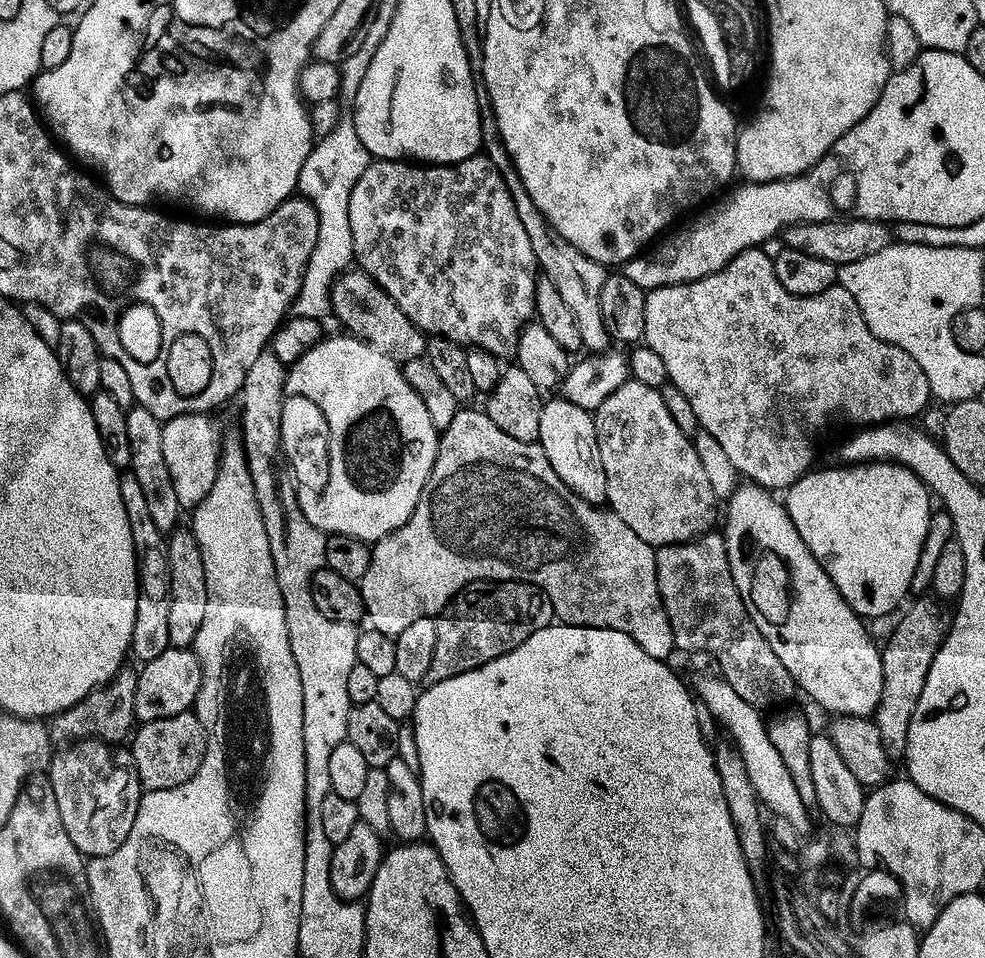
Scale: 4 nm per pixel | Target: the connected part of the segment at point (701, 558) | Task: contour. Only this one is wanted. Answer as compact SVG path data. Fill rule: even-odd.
M707 532L682 544L661 545L656 551L656 581L676 648L689 654L709 652L721 664L721 677L755 708L778 708L798 689L793 675L779 661L750 618L730 573L723 535Z

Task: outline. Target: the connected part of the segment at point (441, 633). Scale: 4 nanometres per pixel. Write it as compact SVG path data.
M478 580L469 584L436 617L438 639L423 683L446 682L446 678L481 668L486 662L505 656L526 642L529 634L553 623L553 620L550 598L546 598L536 584L525 584L523 580Z

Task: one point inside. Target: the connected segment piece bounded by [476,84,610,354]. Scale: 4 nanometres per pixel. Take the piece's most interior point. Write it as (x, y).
(579, 280)

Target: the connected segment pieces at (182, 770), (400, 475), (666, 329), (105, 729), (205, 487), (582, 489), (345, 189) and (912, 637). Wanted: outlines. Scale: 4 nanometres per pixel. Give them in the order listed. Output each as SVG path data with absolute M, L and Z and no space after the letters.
M192 710L140 724L131 737L130 751L141 789L144 792L172 790L174 786L182 786L182 782L190 782L198 774L198 766L202 766L207 745L206 730Z
M351 334L339 335L325 335L314 347L305 350L287 369L286 380L290 385L291 391L310 398L310 401L314 402L322 410L322 414L326 416L326 422L329 423L330 476L322 493L324 517L318 520L319 528L325 534L353 536L365 542L375 542L384 536L389 536L394 530L401 528L410 518L410 514L426 486L426 478L430 478L430 470L434 466L438 429L434 426L434 422L430 422L430 414L427 413L426 406L422 403L422 398L418 398L414 386L410 386L410 382L406 382L404 369L401 365L397 364L395 360L386 358L386 354L378 354L378 350L374 350L374 346L362 343L357 336Z
M759 247L742 250L722 270L701 280L689 284L667 284L661 288L651 289L646 295L643 343L662 358L669 381L686 396L699 427L714 436L715 441L722 446L723 452L736 467L737 473L751 483L761 484L763 488L769 490L777 490L776 488L786 490L791 484L798 482L798 478L808 473L815 465L812 463L816 460L816 439L819 438L820 432L826 431L828 424L834 423L835 420L841 420L844 424L856 424L852 426L904 422L909 418L919 417L933 399L930 382L926 374L922 374L922 366L918 366L918 362L914 362L914 358L910 358L906 350L878 338L868 329L862 318L862 310L858 310L858 302L854 302L850 290L846 290L837 282L822 294L813 296L790 294L782 287L782 282L778 282L778 274L774 274L772 260L766 258Z
M135 667L121 668L107 684L101 684L99 688L86 694L86 698L82 698L74 706L67 708L65 712L57 712L55 716L51 717L50 735L53 745L67 746L75 741L89 738L107 740L113 746L127 741L137 723L134 710L136 673Z
M191 412L165 420L162 424L162 455L166 457L166 470L170 470L170 482L174 482L174 494L178 494L178 502L184 510L194 510L202 502L202 498L210 494L210 486L214 486L214 478L220 469L222 435L220 436L212 418L208 414Z
M563 398L545 399L541 410L538 443L550 466L554 466L554 474L558 474L562 482L566 482L573 494L587 504L600 506L607 501L606 470L602 470L602 454L598 454L596 422L591 411Z
M348 118L334 125L321 140L319 137L313 143L306 162L302 162L302 174L298 174L296 186L299 195L312 203L317 211L318 236L313 253L306 262L301 288L290 309L292 316L320 320L331 311L332 284L341 272L349 271L354 260L350 234L350 190L354 190L354 182L362 178L362 170L366 170L369 162L366 146L362 146L355 126Z
M916 598L916 601L908 608L908 613L896 624L896 629L888 636L888 641L882 644L880 661L882 662L882 698L878 698L878 706L874 713L874 719L878 726L878 738L882 738L882 746L886 746L886 754L889 758L903 757L906 750L906 734L910 734L910 718L914 714L914 706L918 706L918 698L922 694L922 686L926 686L926 674L930 674L930 666L938 654L938 650L944 645L944 638L950 627L949 613L944 613L941 601L924 600L928 598Z

